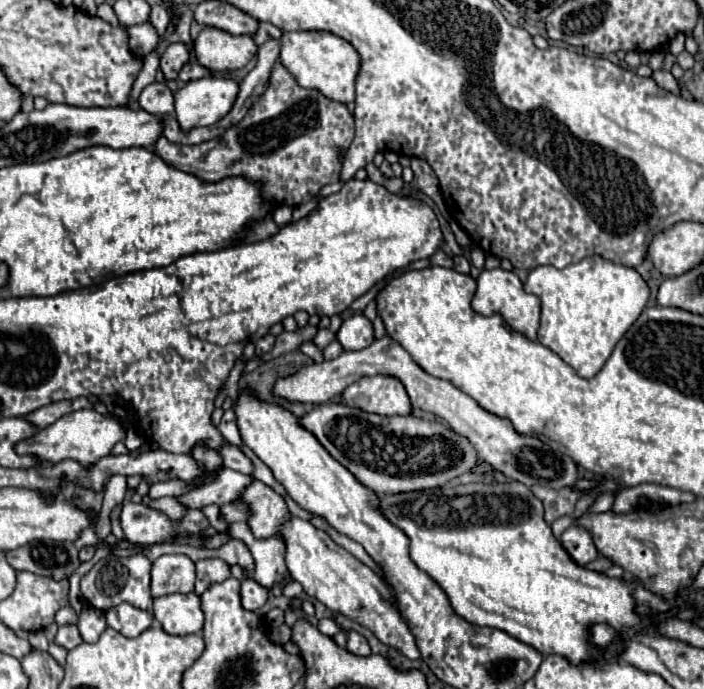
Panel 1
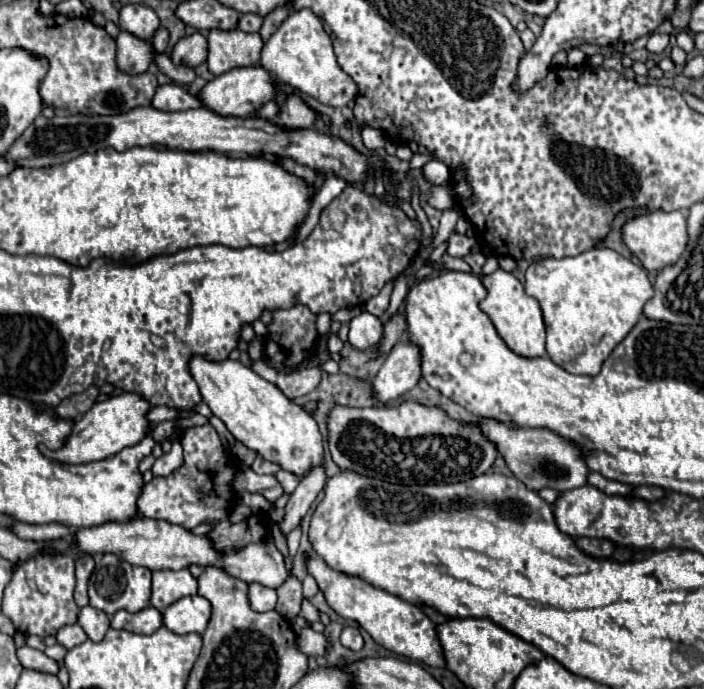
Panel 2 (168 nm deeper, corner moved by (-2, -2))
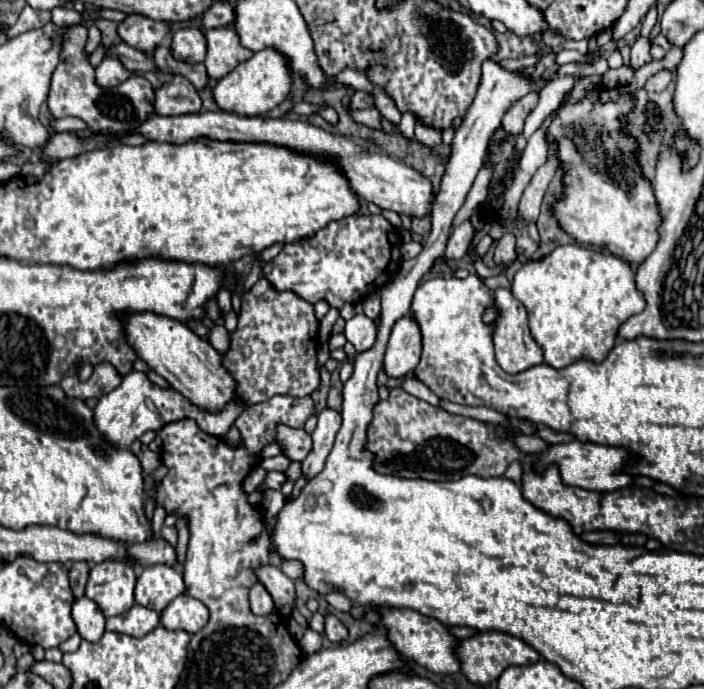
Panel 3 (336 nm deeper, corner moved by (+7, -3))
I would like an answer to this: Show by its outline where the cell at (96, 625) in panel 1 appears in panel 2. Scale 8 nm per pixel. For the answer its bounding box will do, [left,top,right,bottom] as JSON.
[77,605,109,641]

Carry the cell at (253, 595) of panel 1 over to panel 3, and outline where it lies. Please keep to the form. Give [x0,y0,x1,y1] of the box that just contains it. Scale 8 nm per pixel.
[250,582,274,616]

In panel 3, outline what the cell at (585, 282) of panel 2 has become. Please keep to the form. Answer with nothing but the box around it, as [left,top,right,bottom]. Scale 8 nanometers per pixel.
[512,246,644,368]

